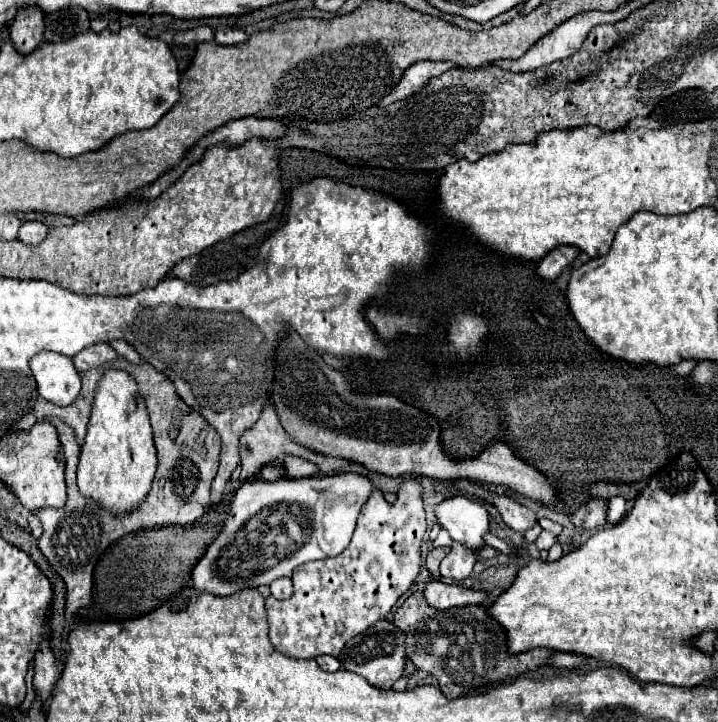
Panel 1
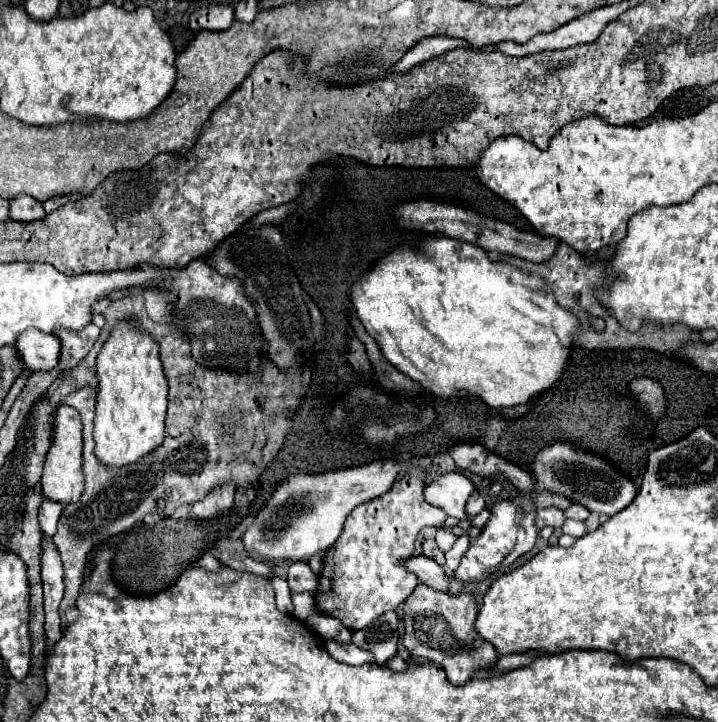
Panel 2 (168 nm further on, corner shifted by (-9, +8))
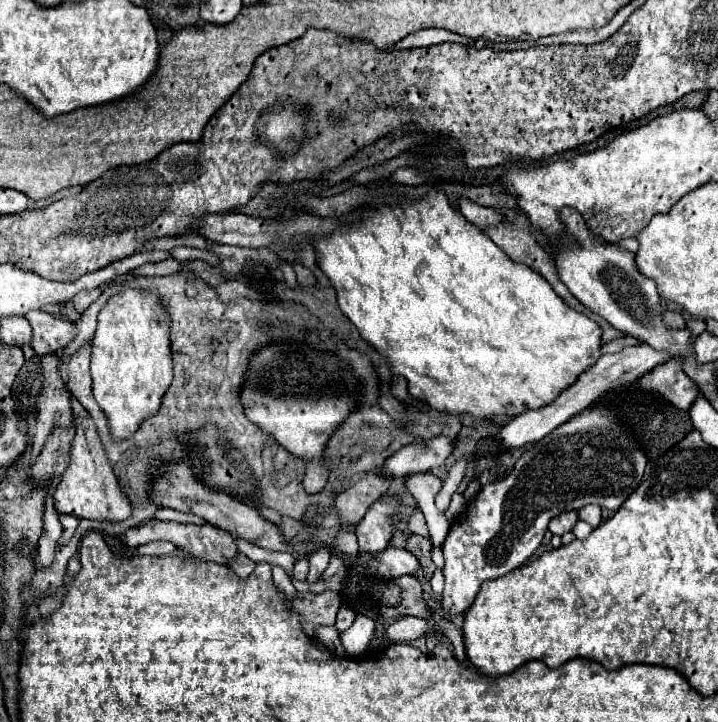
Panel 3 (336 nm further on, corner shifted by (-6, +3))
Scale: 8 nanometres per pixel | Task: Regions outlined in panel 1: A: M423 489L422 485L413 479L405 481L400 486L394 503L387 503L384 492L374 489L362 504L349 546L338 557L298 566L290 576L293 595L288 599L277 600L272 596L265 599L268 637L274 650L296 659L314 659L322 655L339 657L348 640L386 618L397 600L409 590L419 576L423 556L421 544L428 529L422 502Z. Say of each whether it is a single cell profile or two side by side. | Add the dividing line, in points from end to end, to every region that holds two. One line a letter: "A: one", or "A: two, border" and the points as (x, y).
A: one

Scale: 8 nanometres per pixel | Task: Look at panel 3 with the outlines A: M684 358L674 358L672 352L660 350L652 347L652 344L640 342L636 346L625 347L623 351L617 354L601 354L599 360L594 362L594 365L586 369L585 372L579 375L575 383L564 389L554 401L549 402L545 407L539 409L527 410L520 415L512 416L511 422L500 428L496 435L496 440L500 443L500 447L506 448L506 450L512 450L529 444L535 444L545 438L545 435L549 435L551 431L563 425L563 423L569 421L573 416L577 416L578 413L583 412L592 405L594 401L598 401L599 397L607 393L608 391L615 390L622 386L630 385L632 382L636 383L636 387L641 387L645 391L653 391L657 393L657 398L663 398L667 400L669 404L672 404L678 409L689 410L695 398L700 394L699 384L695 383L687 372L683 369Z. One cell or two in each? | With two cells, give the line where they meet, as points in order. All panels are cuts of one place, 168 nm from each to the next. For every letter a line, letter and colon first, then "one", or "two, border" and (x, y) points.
A: two, border (673, 358), (655, 366), (636, 383)

